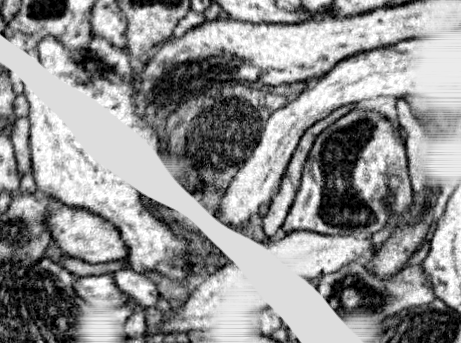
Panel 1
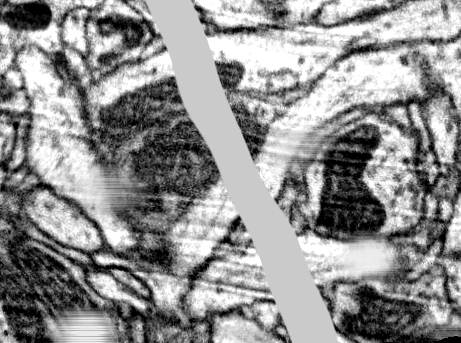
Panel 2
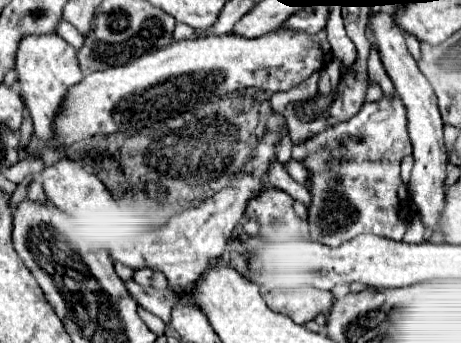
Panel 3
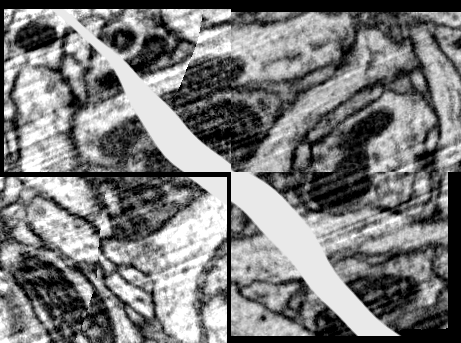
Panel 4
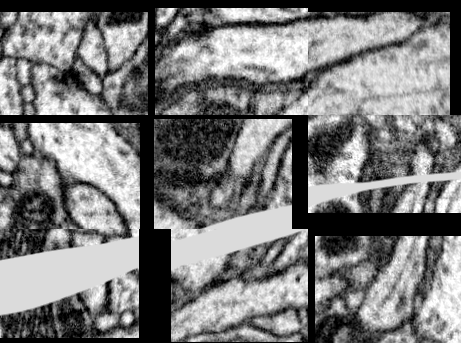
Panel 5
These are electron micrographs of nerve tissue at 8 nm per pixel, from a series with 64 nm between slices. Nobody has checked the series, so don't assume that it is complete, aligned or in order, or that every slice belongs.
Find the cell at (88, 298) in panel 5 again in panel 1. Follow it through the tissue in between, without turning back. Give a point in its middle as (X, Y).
(98, 289)

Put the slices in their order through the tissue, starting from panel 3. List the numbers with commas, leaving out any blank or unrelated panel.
3, 4, 2, 1, 5

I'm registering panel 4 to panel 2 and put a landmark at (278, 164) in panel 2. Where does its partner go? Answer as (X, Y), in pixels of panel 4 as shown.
(283, 156)

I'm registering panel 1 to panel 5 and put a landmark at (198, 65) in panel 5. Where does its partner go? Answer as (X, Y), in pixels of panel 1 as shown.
(222, 62)

